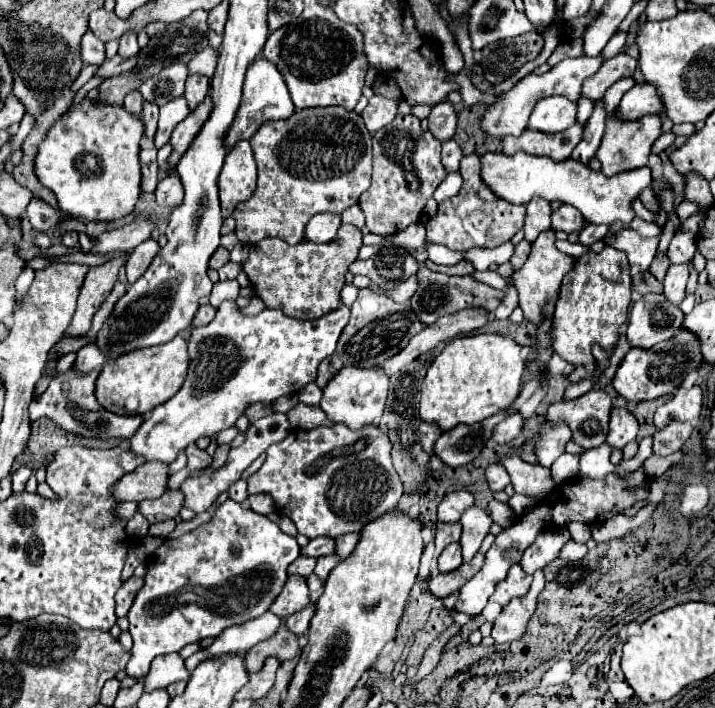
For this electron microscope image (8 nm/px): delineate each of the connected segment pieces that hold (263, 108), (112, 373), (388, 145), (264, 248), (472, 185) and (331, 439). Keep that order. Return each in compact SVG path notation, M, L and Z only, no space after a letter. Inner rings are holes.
M264 57L256 59L254 65L250 65L246 79L244 79L244 95L242 95L242 103L240 109L236 113L236 119L226 135L226 143L228 147L234 147L236 141L240 139L250 139L256 129L264 123L264 121L272 121L272 119L288 119L294 113L294 103L290 99L288 87L280 75L280 71L276 69L276 65L272 65L270 61L266 61Z
M176 335L172 341L152 347L152 349L138 349L136 353L126 353L120 359L108 361L104 371L96 381L96 399L100 405L112 413L120 415L146 415L156 405L174 397L184 383L188 373L188 343L184 337ZM128 399L134 399L134 405L128 405Z
M398 115L390 125L376 131L372 141L372 185L360 197L358 205L366 215L366 227L370 233L392 235L420 221L426 201L446 177L446 171L440 163L442 143L430 131L422 129L422 123L416 115Z
M340 225L336 237L320 245L310 241L288 245L282 239L268 237L250 247L250 257L242 269L248 275L254 293L268 309L280 309L284 315L294 319L316 319L338 307L344 275L356 261L360 247L362 233L354 225Z
M478 155L462 157L460 173L462 173L462 179L464 179L460 193L454 195L452 199L446 199L446 201L438 203L438 213L426 225L426 239L430 243L446 245L454 251L468 251L472 247L498 247L498 245L510 241L512 235L516 231L520 231L522 225L524 225L526 205L512 205L510 201L504 201L502 197L496 197L496 193L492 193L484 183L480 183L480 179L478 179Z
M320 425L316 429L310 429L310 431L302 431L302 429L296 429L296 431L290 431L288 437L284 441L278 441L274 445L270 445L266 449L266 461L264 465L248 477L248 495L258 495L258 493L270 493L276 501L276 509L280 515L288 515L294 523L296 523L296 529L298 533L314 539L314 537L320 537L320 535L328 535L328 537L342 537L346 533L352 533L352 531L360 531L368 521L376 521L378 517L382 517L384 513L392 511L396 505L398 505L398 499L402 497L402 481L398 477L398 473L394 471L392 467L392 459L390 459L390 439L374 425L368 425L366 429L360 429L360 431L350 431L346 425Z

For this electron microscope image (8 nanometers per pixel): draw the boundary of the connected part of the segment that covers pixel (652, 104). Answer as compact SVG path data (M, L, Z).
M636 83L630 91L624 93L614 115L618 121L636 121L648 113L662 113L662 111L664 107L656 93L656 87L650 83Z

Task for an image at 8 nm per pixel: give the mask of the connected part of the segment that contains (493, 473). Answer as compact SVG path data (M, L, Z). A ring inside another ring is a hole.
M490 465L486 469L486 479L488 479L488 485L494 493L504 491L504 487L510 483L510 475L502 465Z

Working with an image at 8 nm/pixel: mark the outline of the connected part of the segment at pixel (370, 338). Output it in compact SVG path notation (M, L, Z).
M360 289L358 299L352 305L350 321L340 335L336 355L334 355L334 359L328 357L320 363L316 385L320 389L324 389L324 385L332 379L332 371L338 373L340 369L344 369L348 365L362 367L362 369L382 365L392 355L400 353L408 345L410 337L416 331L418 331L418 317L416 317L416 313L412 313L410 305L400 305L400 303L388 299L388 297L376 295L370 289Z

